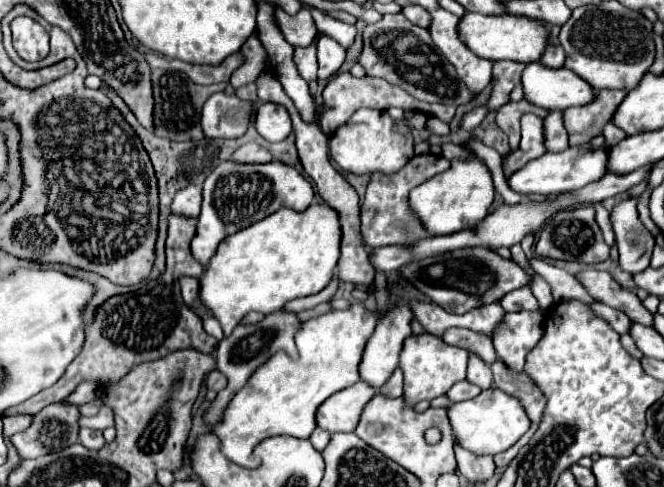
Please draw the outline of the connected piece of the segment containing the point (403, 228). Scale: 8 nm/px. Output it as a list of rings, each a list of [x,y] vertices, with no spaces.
[[[432,153],[412,157],[402,171],[394,175],[382,175],[374,173],[370,177],[366,199],[362,203],[362,237],[368,247],[386,247],[386,245],[398,245],[398,247],[410,247],[410,243],[418,243],[418,239],[432,237],[420,223],[420,219],[410,211],[408,205],[408,193],[424,183],[426,179],[446,171],[450,167],[450,161],[444,157],[434,157]]]

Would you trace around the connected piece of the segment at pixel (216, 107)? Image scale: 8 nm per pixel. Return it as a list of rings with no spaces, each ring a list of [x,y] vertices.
[[[214,93],[202,107],[202,131],[206,139],[242,137],[250,123],[250,103],[236,95]]]

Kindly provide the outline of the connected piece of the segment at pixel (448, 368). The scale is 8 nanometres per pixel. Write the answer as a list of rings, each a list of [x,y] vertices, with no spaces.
[[[430,333],[422,335],[410,335],[404,341],[404,347],[400,351],[400,365],[404,373],[404,399],[412,407],[414,403],[426,399],[434,399],[438,395],[444,395],[454,383],[466,379],[466,367],[468,367],[468,353],[460,347],[446,345],[440,337],[434,337]]]

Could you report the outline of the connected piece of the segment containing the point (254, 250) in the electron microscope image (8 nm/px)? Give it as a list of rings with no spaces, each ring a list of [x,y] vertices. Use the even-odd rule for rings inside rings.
[[[316,203],[304,211],[294,211],[286,207],[278,209],[276,213],[254,223],[252,227],[246,227],[226,237],[218,245],[218,251],[212,257],[200,281],[200,299],[210,309],[210,313],[220,321],[224,335],[229,336],[230,331],[238,325],[238,321],[250,311],[260,311],[268,315],[280,311],[292,299],[320,293],[334,277],[334,265],[340,257],[340,239],[342,229],[338,213],[328,205]]]

